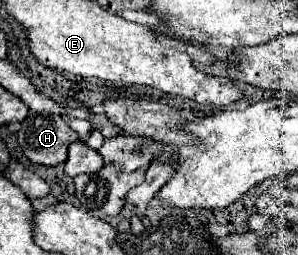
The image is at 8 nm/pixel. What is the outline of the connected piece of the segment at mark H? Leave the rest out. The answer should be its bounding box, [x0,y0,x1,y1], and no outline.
[18,111,78,167]

